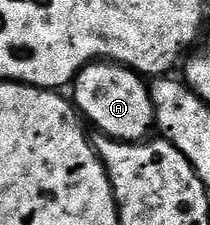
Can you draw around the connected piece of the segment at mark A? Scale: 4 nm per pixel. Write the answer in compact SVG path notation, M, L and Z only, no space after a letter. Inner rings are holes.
M89 63L72 84L72 102L83 120L95 132L118 139L121 143L141 143L154 127L154 110L147 80L121 63ZM91 123L91 124L90 124ZM150 131L150 132L149 132Z

